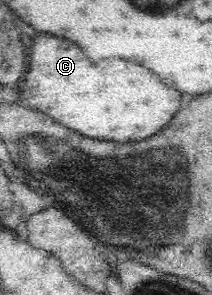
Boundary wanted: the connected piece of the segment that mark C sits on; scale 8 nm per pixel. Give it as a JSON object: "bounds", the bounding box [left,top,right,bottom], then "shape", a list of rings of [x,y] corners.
{"bounds":[19,32,181,142],"shape":[[[37,32],[33,46],[27,49],[19,93],[28,108],[41,111],[89,138],[137,142],[157,134],[175,116],[181,102],[177,90],[167,88],[155,74],[145,72],[143,66],[131,66],[125,60],[101,72],[71,40]]]}

